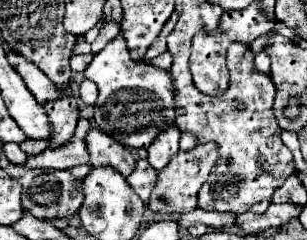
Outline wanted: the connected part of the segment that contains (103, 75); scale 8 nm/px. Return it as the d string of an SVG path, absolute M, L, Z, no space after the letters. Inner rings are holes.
M118 35L98 55L94 55L84 75L98 87L94 125L128 149L146 149L164 127L174 125L174 93L170 73L150 63L132 61L122 35Z

